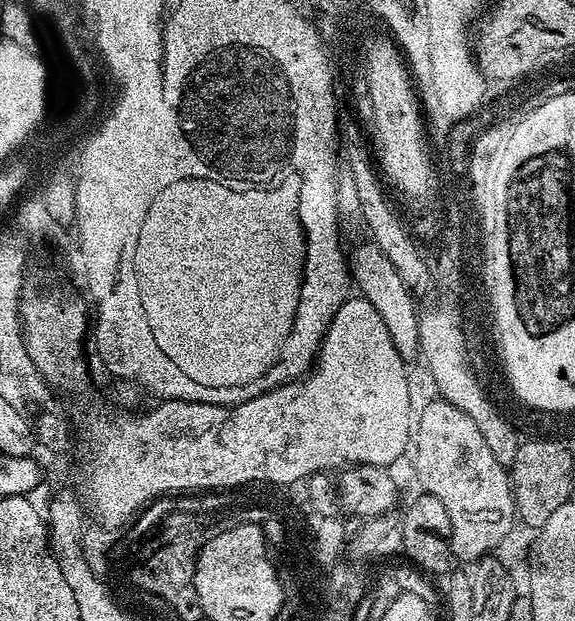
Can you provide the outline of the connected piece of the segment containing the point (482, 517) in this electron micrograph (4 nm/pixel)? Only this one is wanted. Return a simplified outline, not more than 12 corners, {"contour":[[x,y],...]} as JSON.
{"contour":[[435,398],[414,471],[477,564],[515,530],[514,489],[476,421]]}

